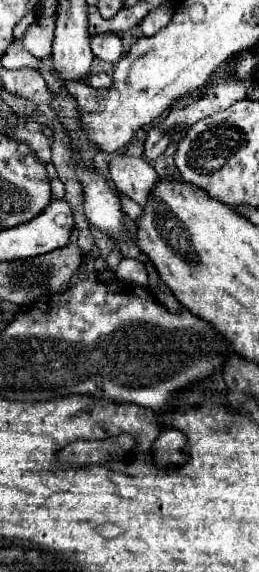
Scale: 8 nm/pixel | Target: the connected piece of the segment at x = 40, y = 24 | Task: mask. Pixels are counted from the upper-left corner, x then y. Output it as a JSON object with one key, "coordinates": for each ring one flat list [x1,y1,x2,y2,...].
{"coordinates":[[36,19,26,33,16,39,30,55,45,60,52,55,52,42,54,37,54,19]]}

